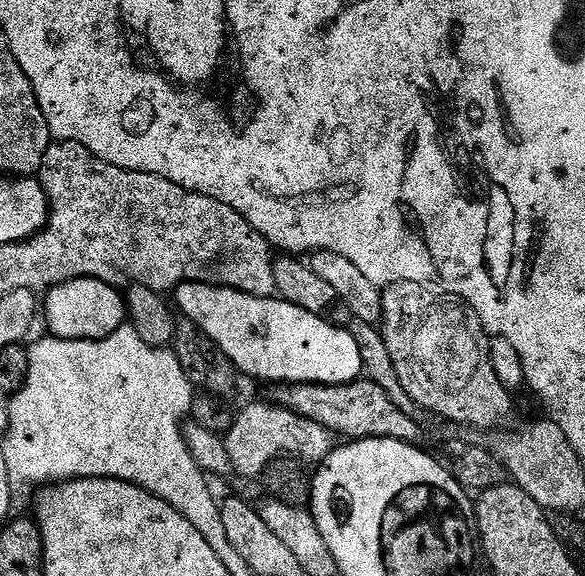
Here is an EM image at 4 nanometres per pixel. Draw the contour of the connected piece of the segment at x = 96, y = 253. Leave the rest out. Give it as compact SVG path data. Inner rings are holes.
M54 141L47 146L42 158L40 182L50 200L49 220L34 238L26 240L25 243L18 243L18 253L26 253L26 259L32 259L32 263L34 263L34 265L30 265L30 275L38 275L39 289L58 287L70 279L96 279L98 282L107 283L109 287L115 289L126 289L131 285L137 285L139 287L151 287L152 290L159 293L173 292L182 283L211 283L217 287L231 287L249 295L270 297L275 294L274 261L276 255L270 242L243 215L236 213L236 209L216 201L212 197L201 195L199 191L184 189L159 175L120 169L116 165L97 159L91 151L84 149L79 143L69 141Z

